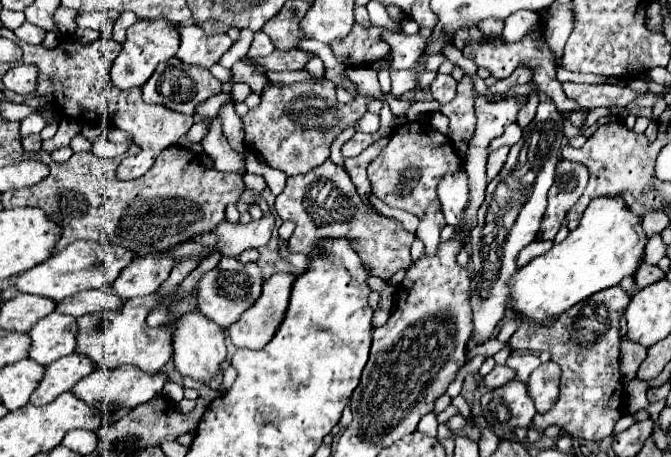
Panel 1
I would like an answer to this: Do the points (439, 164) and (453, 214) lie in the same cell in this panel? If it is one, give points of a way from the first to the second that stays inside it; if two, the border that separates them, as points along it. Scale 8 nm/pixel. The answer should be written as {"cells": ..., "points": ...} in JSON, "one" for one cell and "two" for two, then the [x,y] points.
{"cells":"two","points":[[438,200],[437,185],[439,184],[439,181],[447,173],[454,173],[463,166]]}

